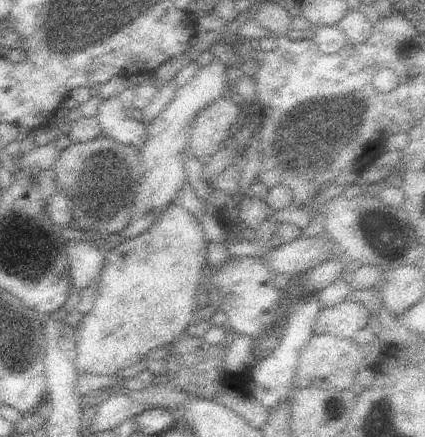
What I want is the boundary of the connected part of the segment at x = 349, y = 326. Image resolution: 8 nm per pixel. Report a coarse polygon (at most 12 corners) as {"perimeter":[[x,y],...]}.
{"perimeter":[[363,302],[323,307],[315,334],[355,337],[367,325]]}

